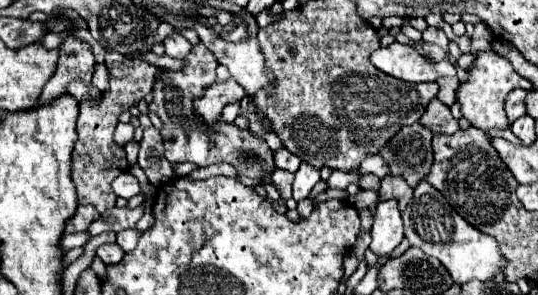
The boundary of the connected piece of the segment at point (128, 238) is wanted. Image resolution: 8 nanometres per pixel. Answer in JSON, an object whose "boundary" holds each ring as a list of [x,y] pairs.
{"boundary":[[[126,229],[126,231],[120,231],[120,233],[118,233],[116,243],[120,245],[120,249],[122,249],[124,253],[130,253],[130,251],[136,247],[138,237],[140,237],[140,233],[138,233],[136,229]]]}

